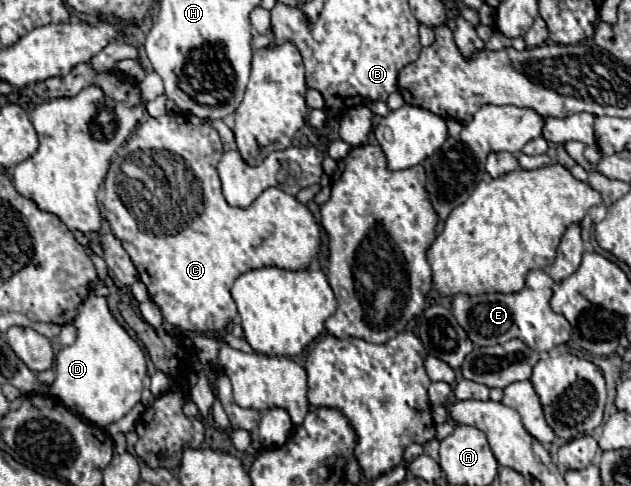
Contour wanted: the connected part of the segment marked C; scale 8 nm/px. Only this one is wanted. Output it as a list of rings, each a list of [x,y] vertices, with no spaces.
[[[190,113],[148,117],[122,145],[122,153],[118,163],[112,161],[106,175],[104,217],[138,269],[138,277],[148,287],[150,299],[160,307],[162,317],[178,331],[216,333],[226,329],[238,313],[230,289],[242,273],[262,267],[302,271],[318,257],[322,247],[320,225],[314,213],[294,195],[270,187],[248,209],[230,207],[226,203],[216,171],[224,147],[218,131],[208,121]]]

